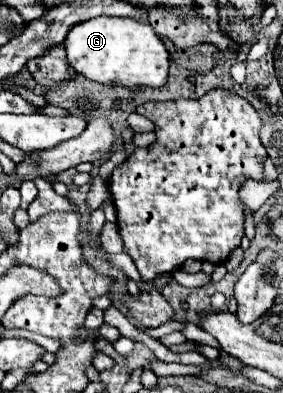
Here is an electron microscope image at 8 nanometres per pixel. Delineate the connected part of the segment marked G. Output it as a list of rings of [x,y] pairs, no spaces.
[[[96,17],[84,23],[78,23],[72,27],[64,41],[68,65],[84,75],[86,79],[92,79],[96,83],[114,83],[122,87],[162,87],[168,79],[168,65],[170,55],[160,41],[160,37],[154,33],[150,23],[138,21],[138,19],[122,19],[122,17]]]

